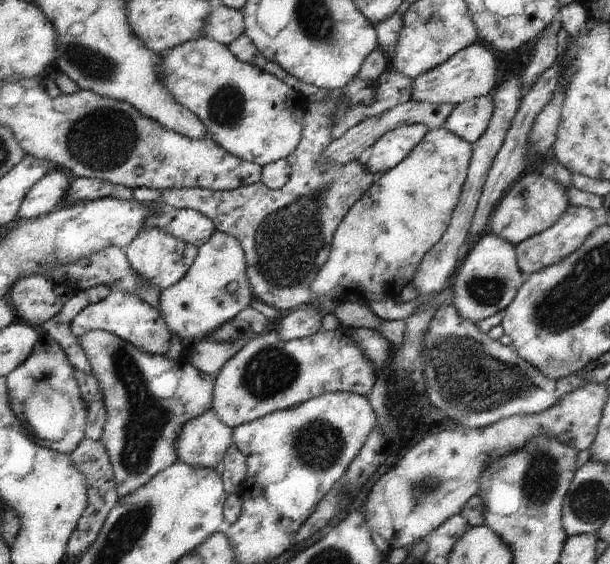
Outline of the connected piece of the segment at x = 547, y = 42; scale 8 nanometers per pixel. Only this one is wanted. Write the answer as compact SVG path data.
M556 18L537 36L538 41L535 44L535 53L531 63L524 68L521 74L521 86L523 86L523 94L531 84L541 76L555 61L560 59L557 50L557 32L561 28L560 21Z

